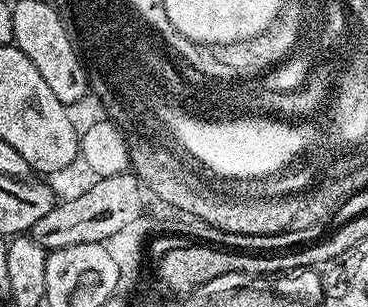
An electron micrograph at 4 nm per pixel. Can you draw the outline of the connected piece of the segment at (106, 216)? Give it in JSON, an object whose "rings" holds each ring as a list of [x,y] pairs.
{"rings":[[[133,172],[101,177],[94,183],[96,185],[89,186],[84,193],[68,201],[60,200],[49,212],[41,215],[41,219],[33,223],[29,236],[48,251],[73,247],[77,243],[107,243],[121,231],[121,227],[128,226],[144,212],[145,189]]]}

